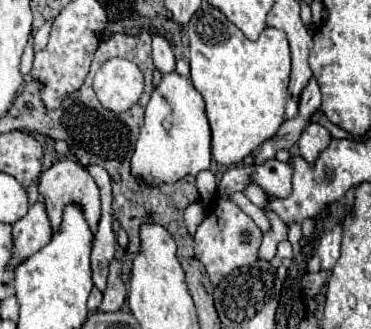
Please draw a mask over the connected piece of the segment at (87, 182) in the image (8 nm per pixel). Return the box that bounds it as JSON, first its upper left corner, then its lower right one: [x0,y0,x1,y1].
[38,160,100,234]

